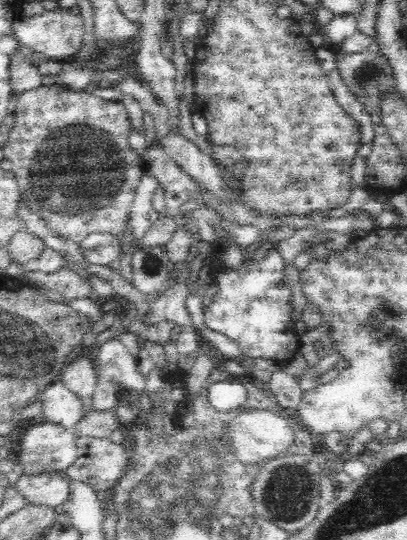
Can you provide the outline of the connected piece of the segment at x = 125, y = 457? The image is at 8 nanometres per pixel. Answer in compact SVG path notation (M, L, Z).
M109 436L76 438L78 450L75 462L64 470L66 478L85 483L98 494L113 488L124 476L129 462L129 451L119 446Z

